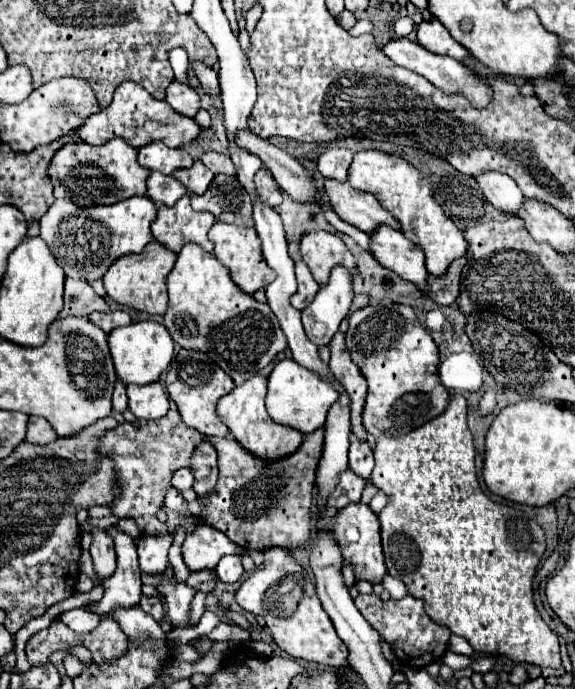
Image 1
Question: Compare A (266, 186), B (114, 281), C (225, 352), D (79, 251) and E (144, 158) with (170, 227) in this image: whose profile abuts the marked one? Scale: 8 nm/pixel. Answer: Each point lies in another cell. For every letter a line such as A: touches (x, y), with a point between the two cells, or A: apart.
A: apart
B: touches (167, 247)
C: touches (198, 245)
D: touches (153, 222)
E: apart

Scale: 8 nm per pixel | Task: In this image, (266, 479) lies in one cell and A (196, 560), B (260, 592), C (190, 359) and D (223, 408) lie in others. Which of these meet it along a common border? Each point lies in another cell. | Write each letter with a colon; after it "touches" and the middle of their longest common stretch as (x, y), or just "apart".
A: touches (223, 534)
B: touches (276, 546)
C: touches (217, 436)
D: touches (258, 455)

